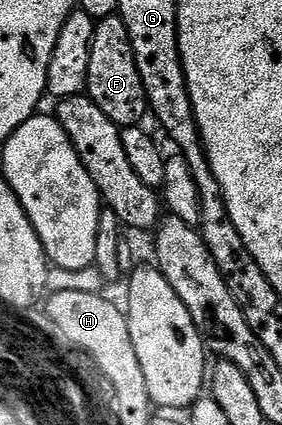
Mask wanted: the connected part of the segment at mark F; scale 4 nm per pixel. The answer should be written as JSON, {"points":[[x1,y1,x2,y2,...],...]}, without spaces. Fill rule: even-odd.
{"points":[[119,16,103,18,97,22,91,44,87,96,92,102,99,104,103,112,107,112,116,126,122,128,138,125,142,121,141,117,149,110,149,99,145,97,143,80,135,64,135,52,131,48,129,33]]}

